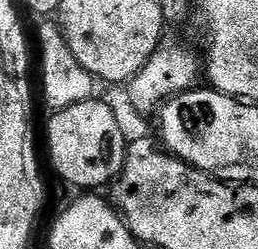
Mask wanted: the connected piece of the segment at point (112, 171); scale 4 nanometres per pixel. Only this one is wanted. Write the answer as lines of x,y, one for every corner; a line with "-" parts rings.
92,98
77,102
68,108
52,111
49,117
47,152
51,155
52,166
65,183
83,188
79,190
103,190
123,173
129,136
123,133
118,114
105,101

